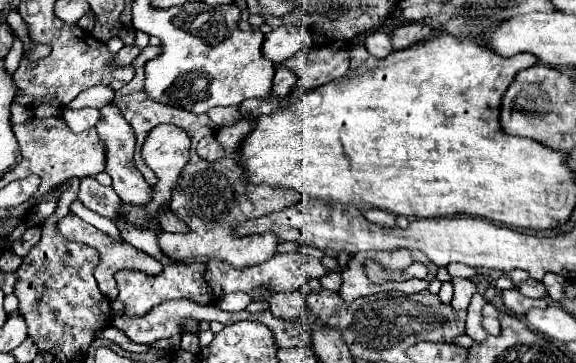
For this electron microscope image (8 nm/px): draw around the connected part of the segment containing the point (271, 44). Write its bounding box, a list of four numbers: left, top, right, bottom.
[263,26,313,64]

